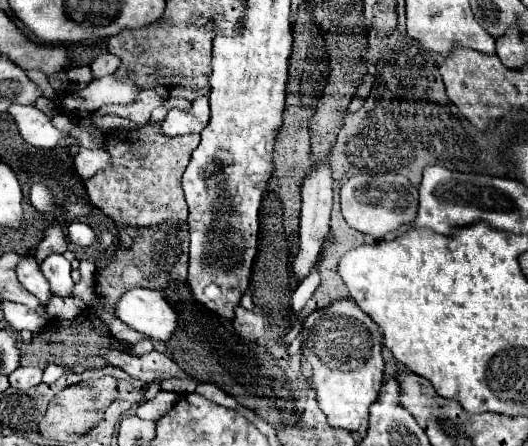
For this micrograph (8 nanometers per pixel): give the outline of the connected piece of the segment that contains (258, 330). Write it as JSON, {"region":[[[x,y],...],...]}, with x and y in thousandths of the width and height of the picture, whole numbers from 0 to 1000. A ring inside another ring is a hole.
{"region":[[[456,684],[445,693],[445,715],[441,715],[445,742],[472,765],[487,765],[502,747],[502,715],[494,702],[468,697]]]}

